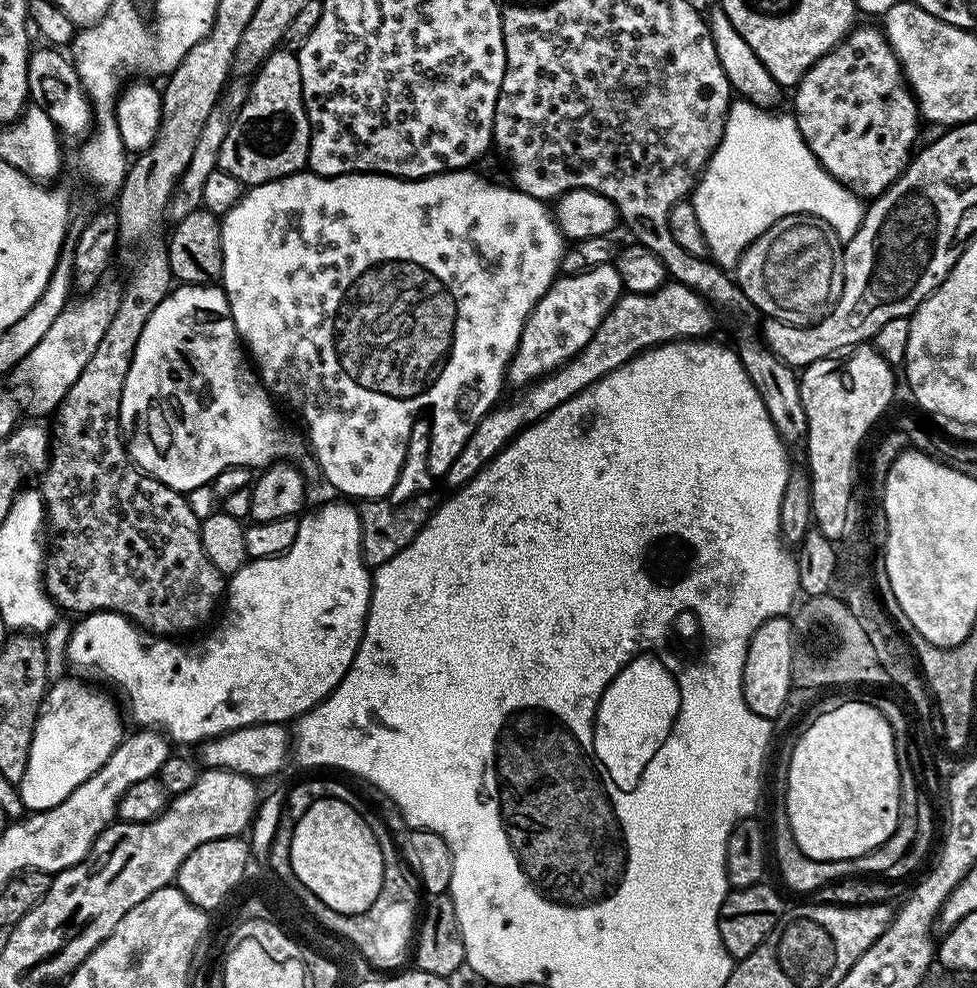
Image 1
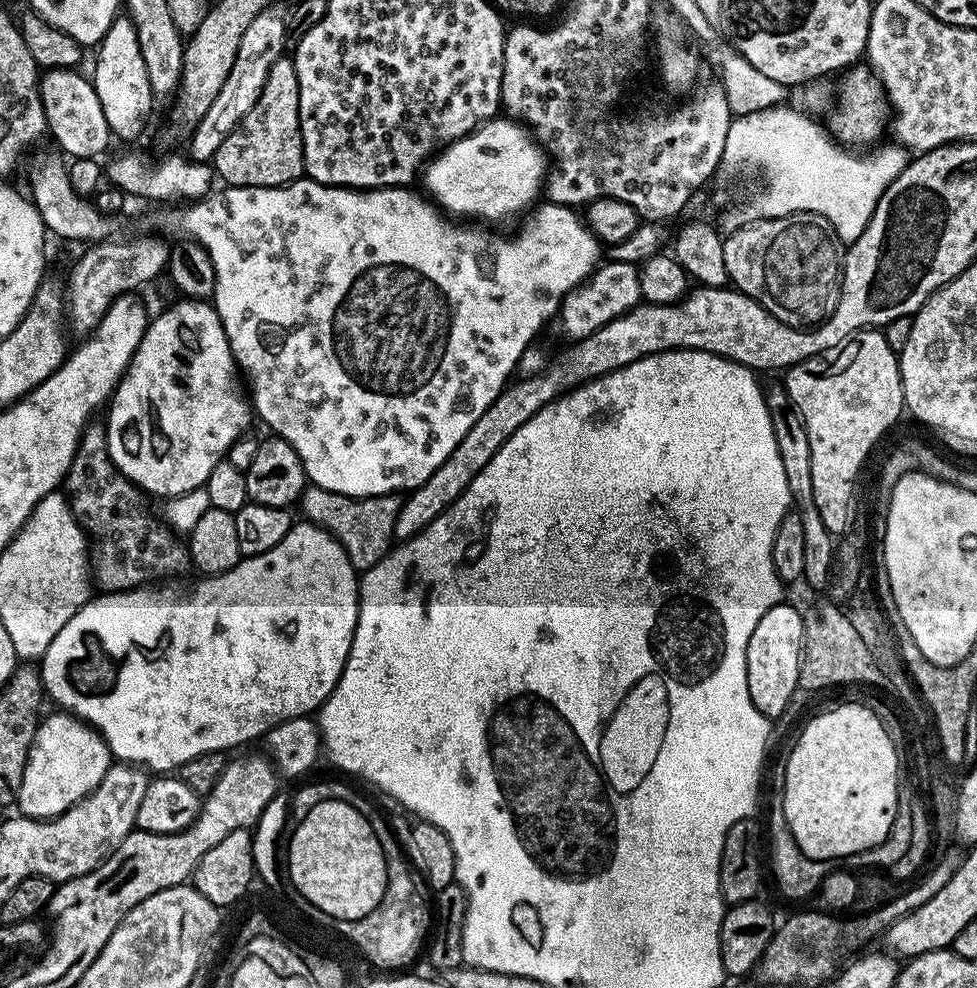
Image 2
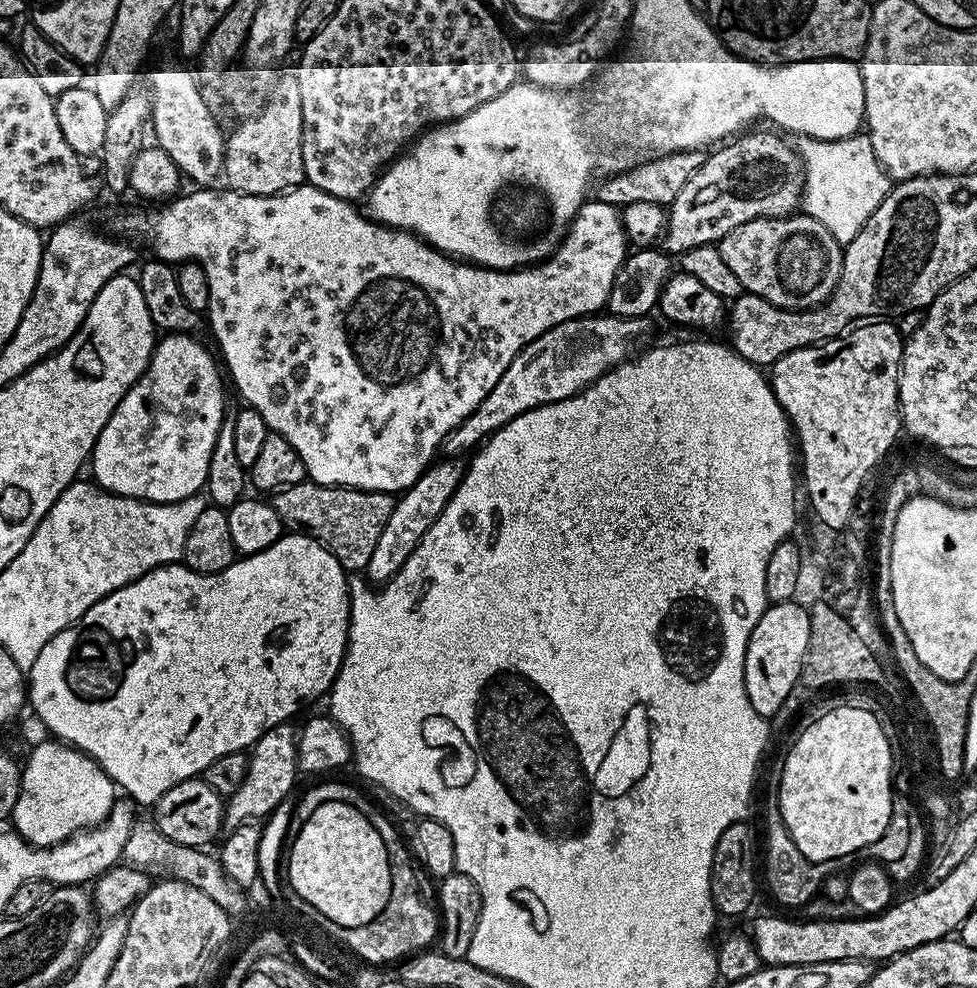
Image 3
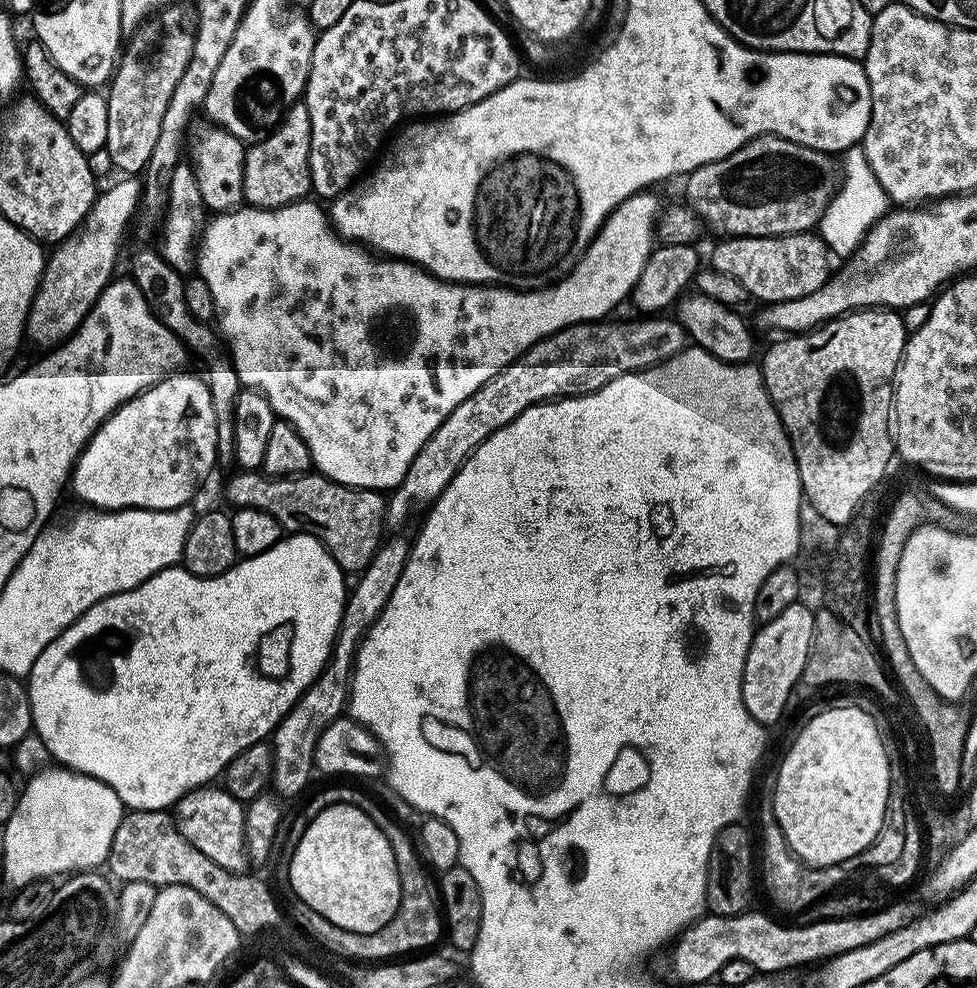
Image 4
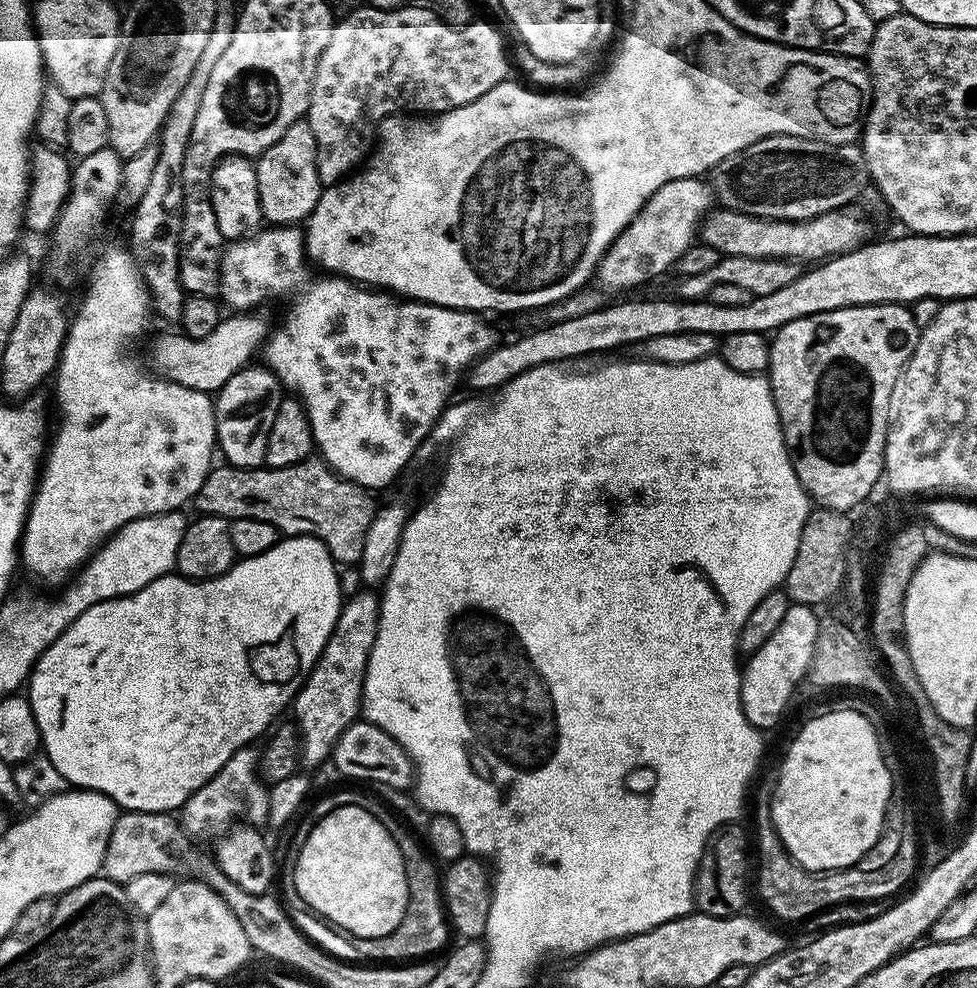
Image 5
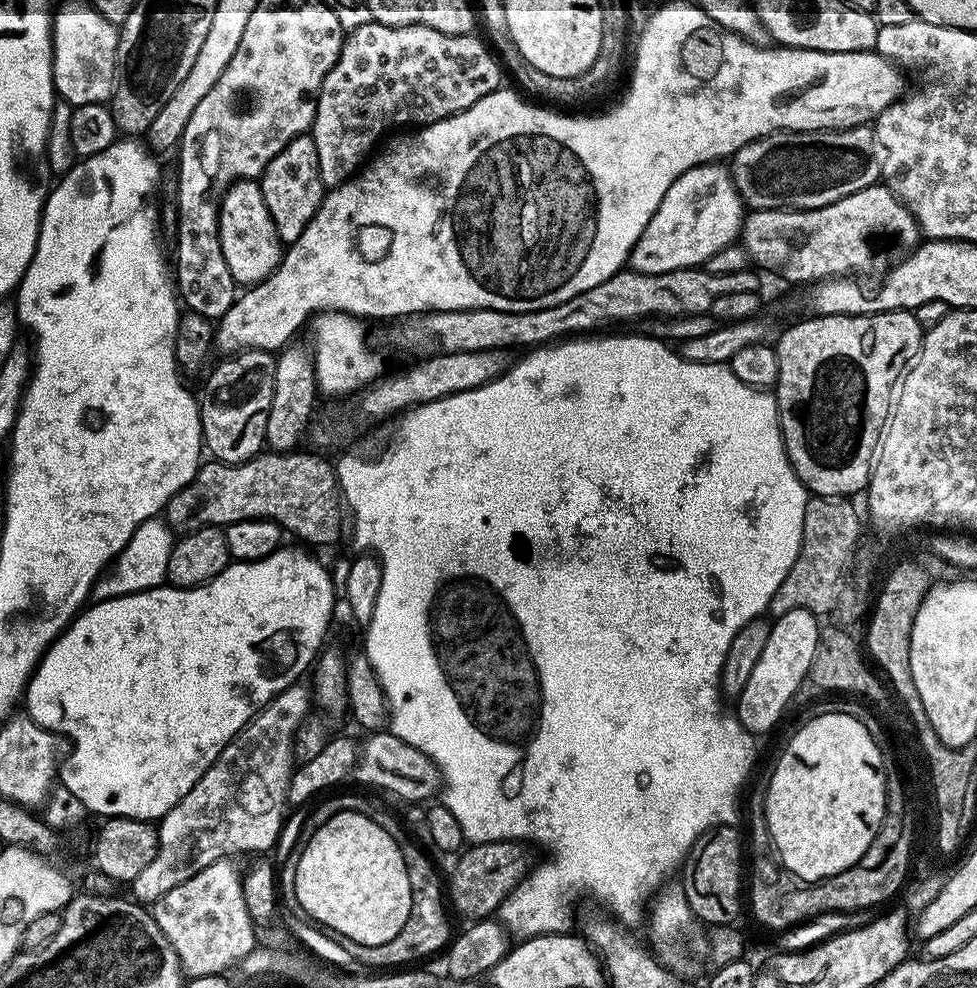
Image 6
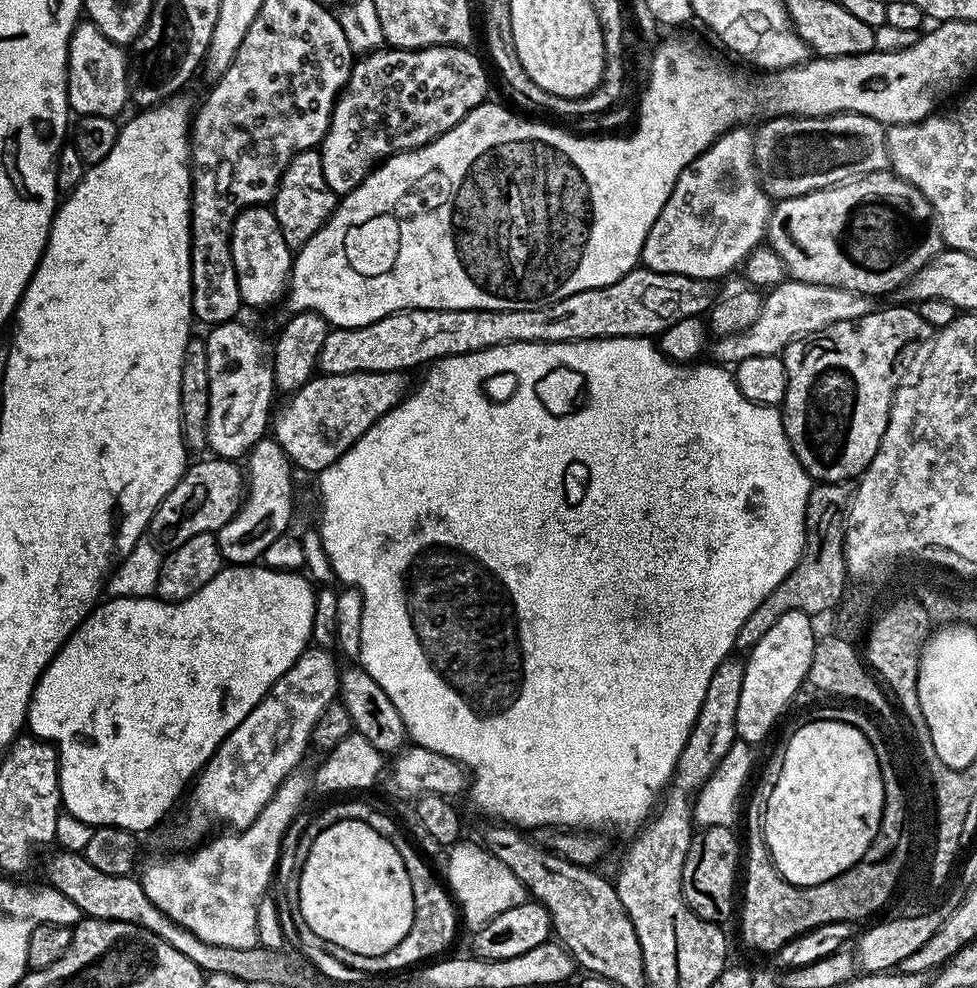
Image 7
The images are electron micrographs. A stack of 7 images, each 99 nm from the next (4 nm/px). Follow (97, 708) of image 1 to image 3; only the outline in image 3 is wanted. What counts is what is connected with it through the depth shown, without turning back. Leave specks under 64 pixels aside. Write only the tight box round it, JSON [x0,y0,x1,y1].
[10,738,118,848]

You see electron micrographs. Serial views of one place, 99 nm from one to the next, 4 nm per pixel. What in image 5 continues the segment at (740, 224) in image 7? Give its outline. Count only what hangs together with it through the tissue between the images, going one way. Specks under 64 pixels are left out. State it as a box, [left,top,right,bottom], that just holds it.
[594,176,713,294]

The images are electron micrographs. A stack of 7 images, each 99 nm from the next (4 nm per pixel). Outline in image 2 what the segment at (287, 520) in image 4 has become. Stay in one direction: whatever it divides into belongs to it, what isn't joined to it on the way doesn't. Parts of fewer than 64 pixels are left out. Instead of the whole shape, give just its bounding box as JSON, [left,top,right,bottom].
[298,486,402,574]

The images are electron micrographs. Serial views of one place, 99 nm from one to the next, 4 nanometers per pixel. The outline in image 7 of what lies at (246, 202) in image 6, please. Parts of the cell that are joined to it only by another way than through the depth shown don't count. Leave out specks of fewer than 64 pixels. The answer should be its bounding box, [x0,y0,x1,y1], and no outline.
[230,206,294,308]

